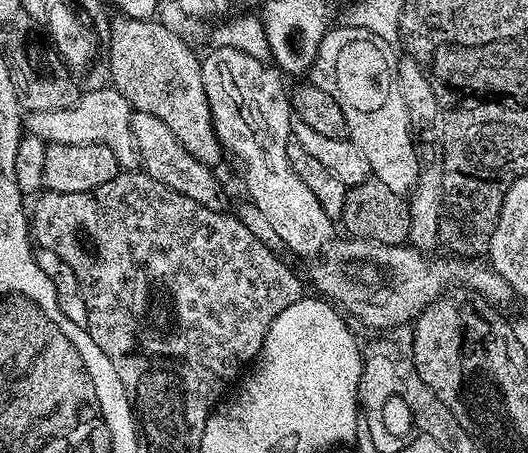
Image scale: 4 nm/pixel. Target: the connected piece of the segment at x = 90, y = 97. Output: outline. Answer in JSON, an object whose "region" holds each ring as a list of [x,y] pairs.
{"region":[[[107,85],[88,93],[83,92],[74,105],[66,108],[29,112],[25,116],[24,127],[29,136],[40,138],[46,144],[106,144],[117,155],[119,168],[125,172],[137,172],[141,168],[141,157],[135,147],[135,137],[131,130],[133,112],[118,89]]]}

